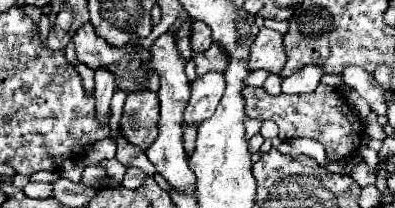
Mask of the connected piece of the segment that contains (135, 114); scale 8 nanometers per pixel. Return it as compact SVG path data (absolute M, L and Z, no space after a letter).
M151 90L131 92L125 102L119 128L131 144L147 150L151 142L155 142L157 138L157 120L159 120L157 94L153 94Z

